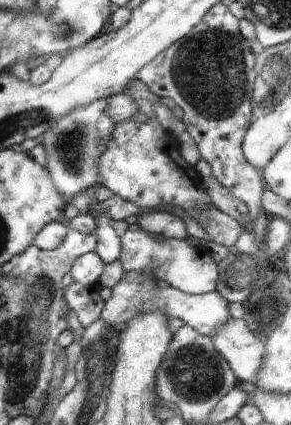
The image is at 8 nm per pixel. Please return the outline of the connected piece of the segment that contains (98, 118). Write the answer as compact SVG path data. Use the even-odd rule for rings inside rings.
M96 100L75 115L63 117L50 131L43 133L43 146L46 149L46 169L50 171L54 186L63 198L70 201L76 193L102 185L99 162L108 144L114 139L118 127L110 117L110 102Z

